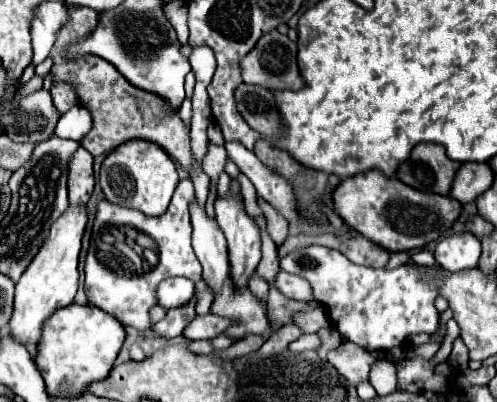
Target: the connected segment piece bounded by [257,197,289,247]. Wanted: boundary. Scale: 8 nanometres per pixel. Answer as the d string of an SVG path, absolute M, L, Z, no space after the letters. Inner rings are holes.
M257 197L257 203L259 203L259 207L261 207L263 213L265 213L267 231L269 231L269 235L271 235L271 239L275 241L275 245L279 247L279 245L287 239L287 235L289 235L289 223L287 223L287 219L285 219L275 207L269 205L267 201L263 201L263 199Z

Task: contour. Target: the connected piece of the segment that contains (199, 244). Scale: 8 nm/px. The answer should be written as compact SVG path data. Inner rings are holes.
M197 201L191 203L191 223L193 223L193 249L195 249L197 259L203 265L203 279L209 285L209 289L213 291L213 295L215 295L215 301L211 305L211 313L227 317L227 319L233 321L233 325L223 335L233 337L233 339L241 339L241 337L251 335L251 333L255 333L255 335L267 333L265 337L273 335L269 331L271 329L271 321L267 317L267 301L255 297L249 289L239 289L235 285L235 281L231 281L231 269L229 269L231 265L229 265L229 259L227 259L227 241L223 237L223 231L219 229L217 221L211 219L197 205Z

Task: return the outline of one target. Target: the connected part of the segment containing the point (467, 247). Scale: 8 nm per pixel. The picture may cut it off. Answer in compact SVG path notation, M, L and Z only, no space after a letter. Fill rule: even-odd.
M471 233L449 235L435 249L437 263L451 273L475 269L479 265L479 257L481 241Z

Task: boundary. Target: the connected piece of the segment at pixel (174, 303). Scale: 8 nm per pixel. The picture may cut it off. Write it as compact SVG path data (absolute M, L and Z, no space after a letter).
M183 277L165 279L165 281L157 287L157 301L159 301L159 305L163 305L165 309L183 307L183 305L187 305L193 297L195 297L193 281L183 279Z

